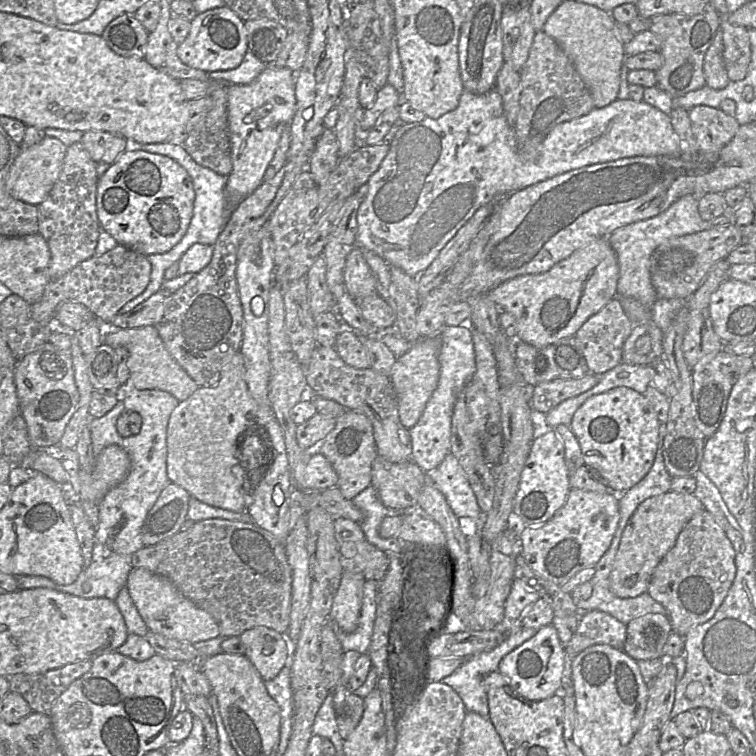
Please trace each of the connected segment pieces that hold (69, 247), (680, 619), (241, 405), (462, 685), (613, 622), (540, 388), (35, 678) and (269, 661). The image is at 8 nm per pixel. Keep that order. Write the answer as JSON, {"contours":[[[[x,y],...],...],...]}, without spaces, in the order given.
{"contours":[[[[81,141],[69,146],[57,182],[47,199],[38,206],[39,234],[47,242],[51,253],[48,269],[51,279],[57,279],[65,275],[77,265],[95,255],[101,230],[97,215],[97,188],[100,179],[97,173],[97,165],[98,163],[92,160]]],[[[703,509],[686,523],[675,545],[659,562],[647,592],[667,610],[673,632],[684,637],[690,629],[714,616],[735,574],[733,546],[714,516]]],[[[238,351],[223,366],[215,386],[199,387],[189,398],[178,404],[169,418],[167,428],[167,476],[170,482],[185,489],[198,501],[233,512],[245,512],[247,508],[244,499],[244,471],[238,466],[235,447],[242,439],[247,439],[248,433],[242,435],[242,432],[255,422],[257,415],[257,404],[248,390],[245,374],[244,358]]],[[[512,628],[508,637],[498,646],[473,654],[467,657],[464,662],[449,676],[446,676],[441,681],[451,686],[461,697],[467,711],[477,712],[485,718],[489,718],[488,698],[485,686],[483,685],[483,678],[485,675],[496,671],[498,669],[501,659],[511,652],[516,647],[523,644],[536,634],[537,630],[533,628]]],[[[580,612],[577,630],[568,644],[564,645],[565,652],[568,657],[574,657],[596,644],[607,644],[623,650],[626,631],[627,625],[606,612]]],[[[588,372],[581,378],[541,382],[534,386],[529,405],[532,412],[546,414],[562,401],[588,391],[598,380],[599,376]]],[[[81,661],[42,674],[13,675],[8,678],[9,689],[10,692],[20,694],[32,711],[50,716],[57,698],[72,682],[86,674],[91,666],[92,661]]],[[[259,626],[246,630],[240,636],[245,656],[255,666],[264,681],[275,678],[290,657],[291,645],[286,635]]]]}

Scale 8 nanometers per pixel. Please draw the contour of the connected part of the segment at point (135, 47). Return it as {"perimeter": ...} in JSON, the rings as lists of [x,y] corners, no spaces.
{"perimeter":[[[124,13],[113,19],[101,36],[115,53],[123,57],[144,58],[148,34],[134,14]]]}

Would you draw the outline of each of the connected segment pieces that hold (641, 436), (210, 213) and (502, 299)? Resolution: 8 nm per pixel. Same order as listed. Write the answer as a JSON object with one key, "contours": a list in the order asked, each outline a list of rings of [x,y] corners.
{"contours":[[[[615,387],[589,397],[569,425],[577,438],[585,466],[594,470],[610,491],[624,493],[651,469],[657,451],[660,422],[643,394]]],[[[171,142],[139,144],[139,150],[168,156],[177,161],[182,167],[184,167],[193,182],[195,201],[193,215],[189,227],[183,238],[172,249],[165,253],[146,255],[152,266],[150,282],[147,285],[146,289],[139,296],[123,306],[123,308],[119,311],[119,314],[124,314],[132,311],[139,304],[143,303],[153,294],[159,291],[162,288],[164,281],[166,280],[164,278],[165,271],[172,264],[178,262],[192,245],[199,243],[213,246],[220,233],[226,226],[233,210],[233,202],[231,201],[226,191],[227,176],[220,175],[215,171],[198,164],[190,156],[190,154],[182,144],[174,144]]],[[[599,238],[576,249],[568,257],[538,274],[525,274],[506,280],[487,293],[502,310],[512,314],[516,321],[516,339],[535,347],[544,347],[560,339],[574,336],[582,324],[601,310],[617,295],[619,265],[607,238]]]]}

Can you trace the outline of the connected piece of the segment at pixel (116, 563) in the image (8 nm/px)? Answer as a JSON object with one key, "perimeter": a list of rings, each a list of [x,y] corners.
{"perimeter":[[[95,541],[91,563],[81,572],[74,583],[70,585],[59,585],[52,580],[41,576],[20,576],[17,577],[18,590],[47,588],[79,598],[107,598],[115,601],[121,589],[126,586],[128,575],[134,569],[131,563],[131,557],[134,553],[135,552],[112,552],[103,543],[101,544],[100,541]]]}

